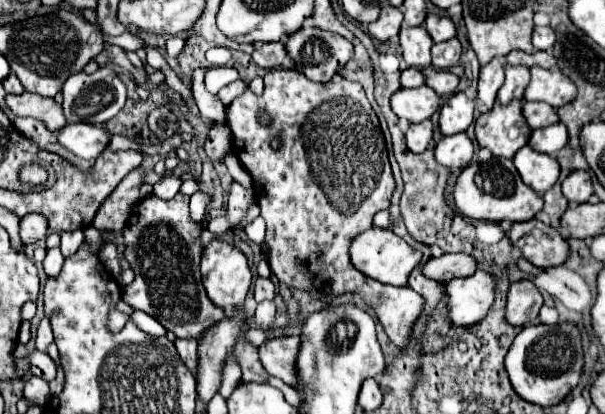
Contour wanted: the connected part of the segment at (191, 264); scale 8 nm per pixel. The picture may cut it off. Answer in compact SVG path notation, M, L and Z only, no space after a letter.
M176 194L172 200L160 200L150 196L136 202L132 216L124 228L124 256L128 258L136 280L126 286L122 298L136 310L142 310L156 318L166 330L178 338L200 340L206 330L226 318L224 310L214 306L200 280L200 226L190 220L188 196Z

